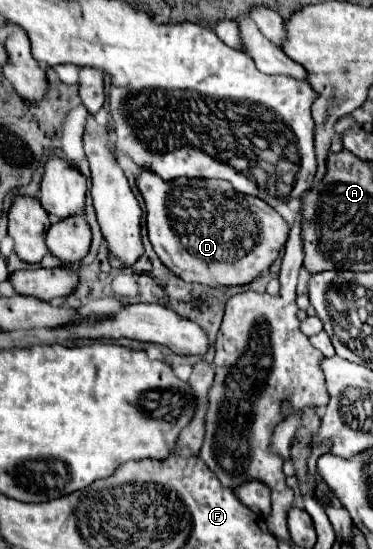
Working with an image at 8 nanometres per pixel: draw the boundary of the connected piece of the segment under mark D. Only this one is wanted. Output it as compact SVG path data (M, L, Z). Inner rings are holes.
M143 170L137 178L147 208L147 234L159 260L185 282L245 286L269 270L289 236L289 224L255 196L239 194L223 180L161 180Z

